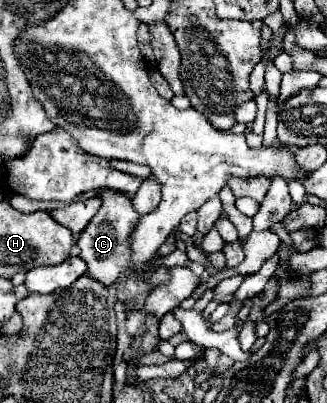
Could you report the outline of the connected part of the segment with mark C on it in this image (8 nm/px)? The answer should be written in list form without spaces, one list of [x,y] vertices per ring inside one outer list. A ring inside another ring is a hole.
[[[103,190],[99,196],[103,198],[99,214],[95,214],[89,226],[81,232],[77,244],[81,248],[81,258],[85,258],[87,262],[87,276],[105,286],[111,286],[119,278],[119,274],[123,274],[125,268],[129,266],[129,258],[131,258],[129,238],[133,226],[139,220],[139,214],[133,210],[133,204],[127,194]]]

